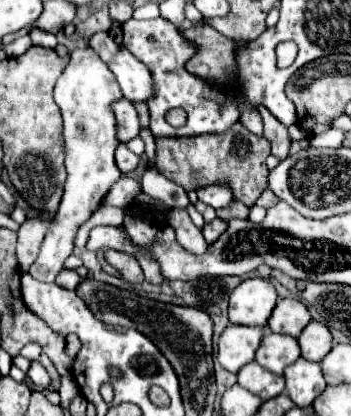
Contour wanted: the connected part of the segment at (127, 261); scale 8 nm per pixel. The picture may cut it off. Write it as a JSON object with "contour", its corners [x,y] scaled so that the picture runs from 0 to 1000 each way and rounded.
{"contour":[[[305,601],[299,606],[299,625],[339,654],[339,663],[350,673],[362,673],[373,683],[402,683],[413,673],[407,649],[402,649],[396,630],[379,615],[333,606],[333,601]]]}

